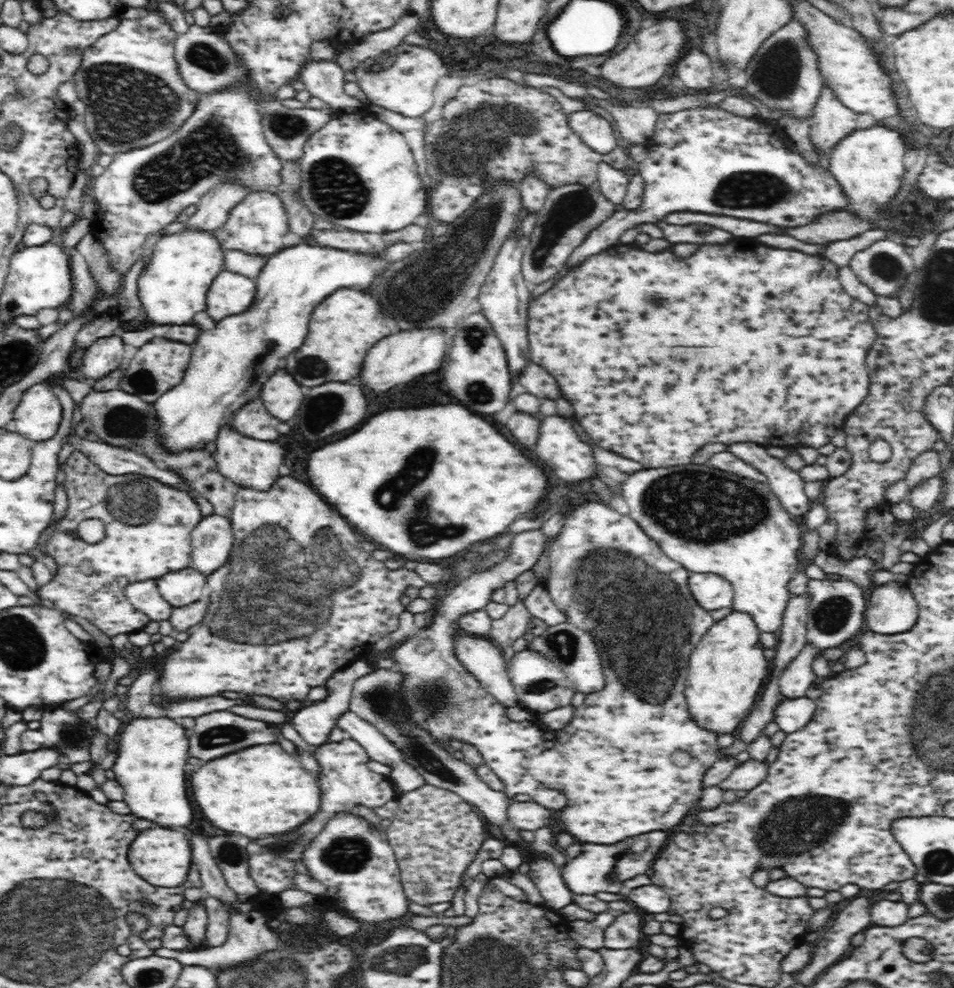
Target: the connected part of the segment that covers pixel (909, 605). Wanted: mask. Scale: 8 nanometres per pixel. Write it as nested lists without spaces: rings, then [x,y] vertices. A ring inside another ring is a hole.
[[[900,581],[876,586],[867,600],[866,624],[871,632],[906,633],[917,624],[917,618],[918,604]]]

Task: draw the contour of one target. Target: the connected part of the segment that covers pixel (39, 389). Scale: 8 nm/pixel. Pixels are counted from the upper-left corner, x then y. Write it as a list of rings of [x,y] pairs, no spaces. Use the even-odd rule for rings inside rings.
[[[47,382],[28,388],[13,414],[16,432],[36,442],[56,436],[62,417],[61,402]]]

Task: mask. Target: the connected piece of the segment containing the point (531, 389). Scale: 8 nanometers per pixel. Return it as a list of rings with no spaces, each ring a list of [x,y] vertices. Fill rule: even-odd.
[[[533,361],[518,374],[517,389],[533,394],[540,398],[556,400],[562,397],[558,383],[555,378],[539,364]]]

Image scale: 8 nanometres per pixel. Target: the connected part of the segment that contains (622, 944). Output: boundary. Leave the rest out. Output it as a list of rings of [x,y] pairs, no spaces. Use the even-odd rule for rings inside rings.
[[[625,912],[616,916],[604,931],[605,948],[626,950],[636,948],[640,942],[640,916],[636,912]]]

